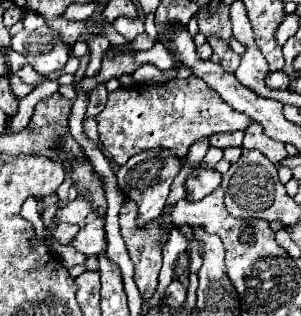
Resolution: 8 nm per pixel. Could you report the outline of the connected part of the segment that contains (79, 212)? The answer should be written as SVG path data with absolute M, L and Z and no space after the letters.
M80 193L64 209L56 211L56 221L60 221L60 223L78 223L82 227L84 219L90 211L92 211L92 207L88 207L88 197L84 197L84 193Z

